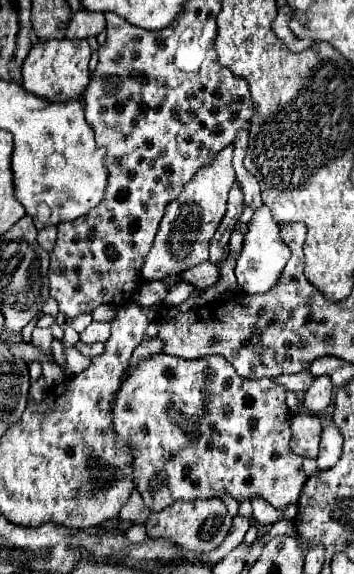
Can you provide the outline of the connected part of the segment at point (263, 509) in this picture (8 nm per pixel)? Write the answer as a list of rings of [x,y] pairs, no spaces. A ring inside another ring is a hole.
[[[253,498],[251,502],[253,502],[253,518],[257,520],[257,524],[267,526],[267,524],[275,524],[281,518],[281,514],[273,510],[271,504],[263,502],[263,498]]]

